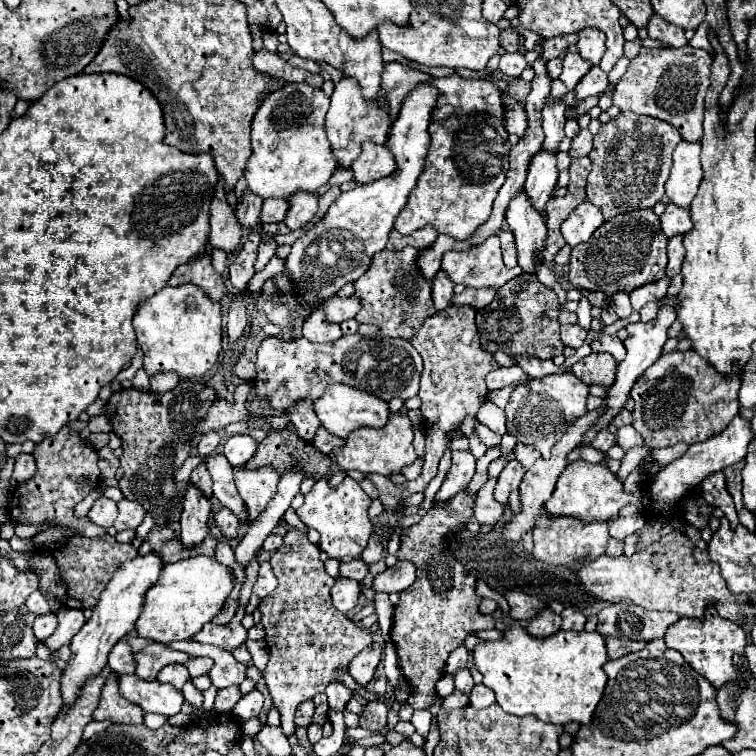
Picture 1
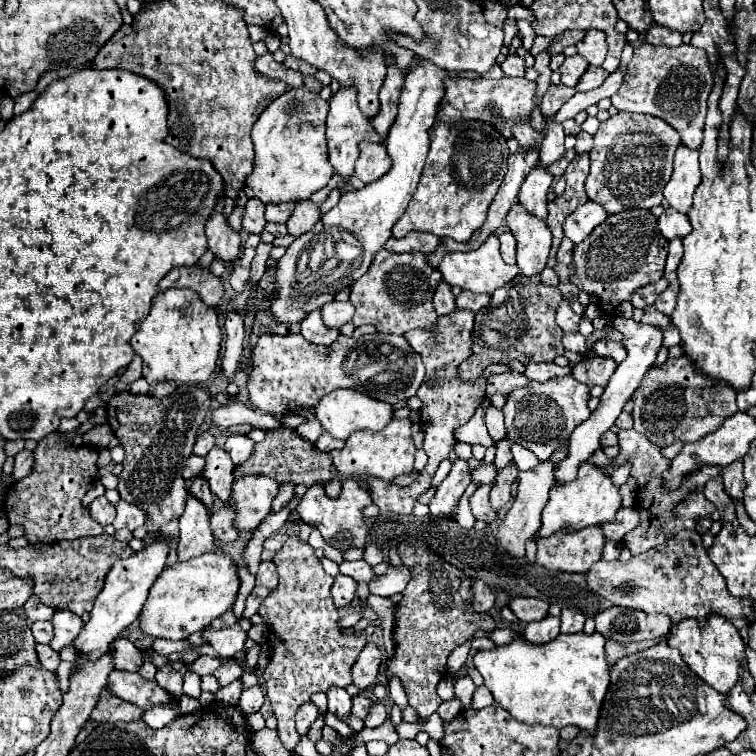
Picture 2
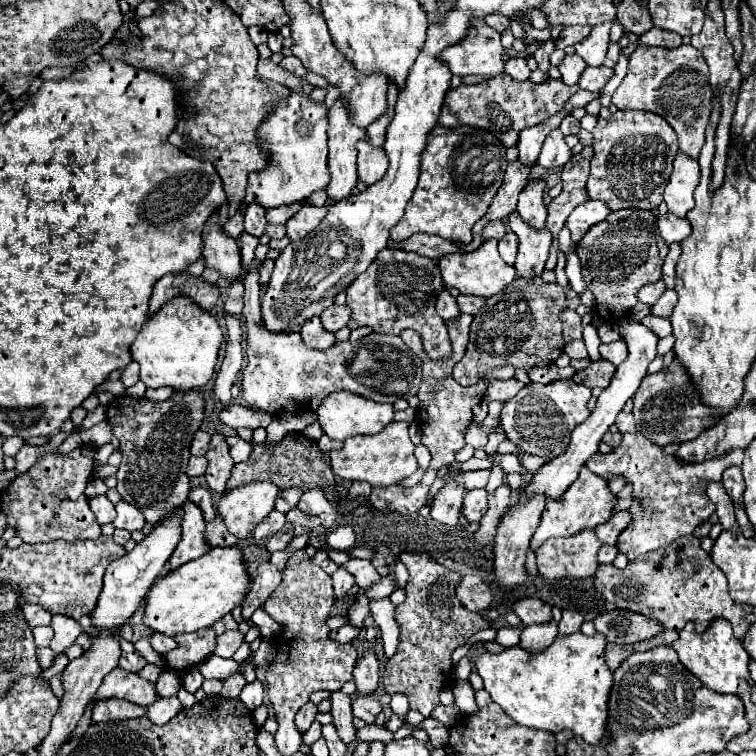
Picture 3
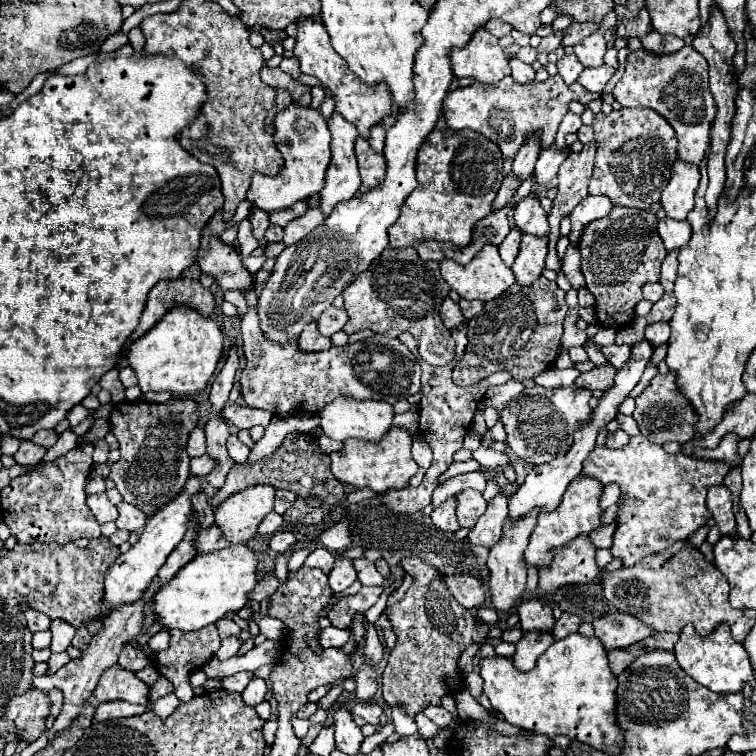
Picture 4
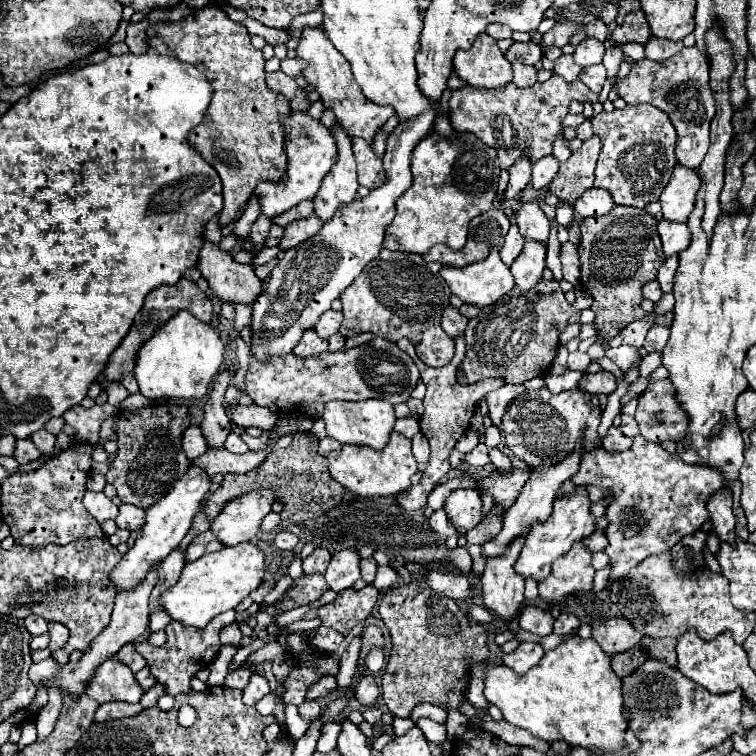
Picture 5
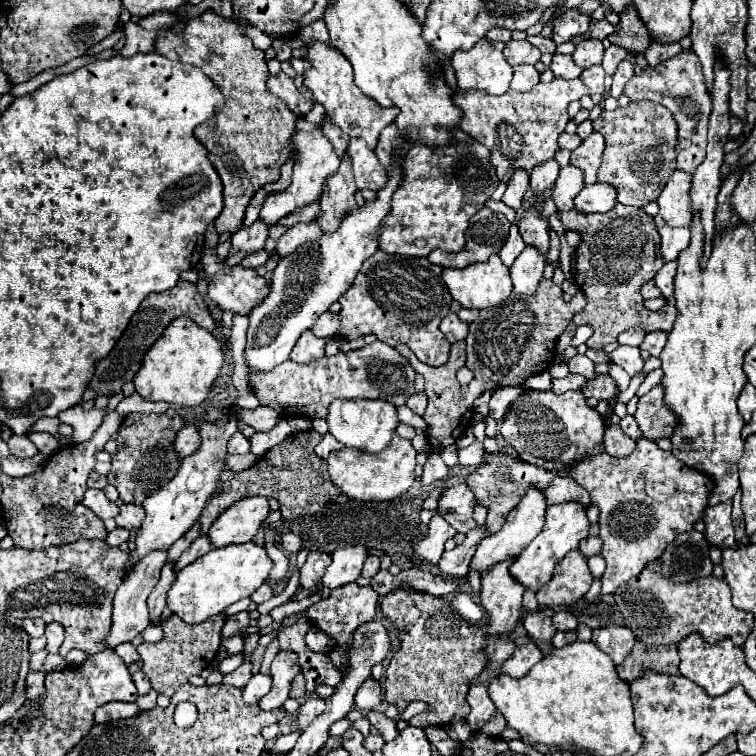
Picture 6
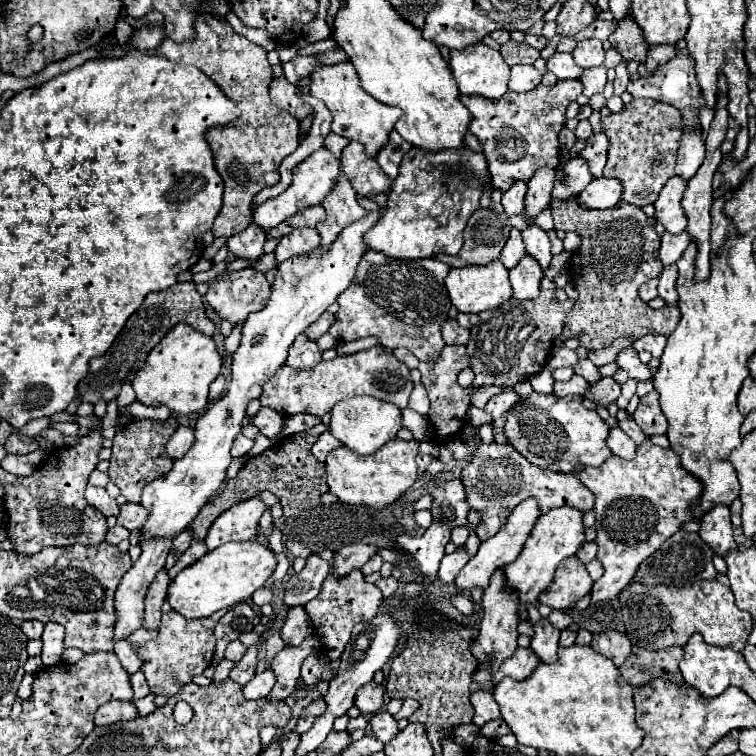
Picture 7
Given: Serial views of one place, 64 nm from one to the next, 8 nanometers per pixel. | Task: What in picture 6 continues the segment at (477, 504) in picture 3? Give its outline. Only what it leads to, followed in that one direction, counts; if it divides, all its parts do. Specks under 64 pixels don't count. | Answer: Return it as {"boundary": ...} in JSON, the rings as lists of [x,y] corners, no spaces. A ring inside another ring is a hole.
{"boundary":[[[456,484],[448,490],[444,490],[444,494],[440,496],[438,512],[448,520],[450,526],[454,526],[458,532],[466,534],[468,530],[478,526],[476,520],[472,518],[476,504],[478,502],[476,502],[472,490],[466,484]]]}

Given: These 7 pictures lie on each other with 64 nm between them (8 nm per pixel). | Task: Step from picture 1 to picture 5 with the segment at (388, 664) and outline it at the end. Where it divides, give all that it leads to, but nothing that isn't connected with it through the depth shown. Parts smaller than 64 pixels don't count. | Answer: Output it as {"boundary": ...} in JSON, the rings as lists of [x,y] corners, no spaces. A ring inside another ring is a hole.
{"boundary":[[[394,716],[394,722],[392,722],[392,728],[394,728],[394,734],[400,736],[400,734],[406,734],[410,728],[414,728],[416,722],[410,720],[410,718],[398,718]]]}

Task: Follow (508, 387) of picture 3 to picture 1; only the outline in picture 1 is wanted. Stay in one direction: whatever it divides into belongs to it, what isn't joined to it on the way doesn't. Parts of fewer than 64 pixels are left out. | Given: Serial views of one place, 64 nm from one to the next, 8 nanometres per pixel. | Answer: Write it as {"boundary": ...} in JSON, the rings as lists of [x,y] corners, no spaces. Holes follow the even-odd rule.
{"boundary":[[[510,366],[510,368],[498,368],[498,370],[492,370],[488,376],[486,376],[486,386],[488,390],[498,390],[498,388],[504,388],[508,384],[514,384],[514,382],[520,382],[524,380],[524,372],[520,370],[520,366]]]}

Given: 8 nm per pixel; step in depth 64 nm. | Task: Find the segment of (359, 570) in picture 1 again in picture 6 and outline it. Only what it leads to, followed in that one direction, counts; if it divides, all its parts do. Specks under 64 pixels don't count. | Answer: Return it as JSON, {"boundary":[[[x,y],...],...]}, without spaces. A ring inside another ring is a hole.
{"boundary":[[[368,556],[366,562],[364,562],[364,568],[362,568],[362,576],[364,578],[372,578],[380,568],[380,558],[378,556]]]}

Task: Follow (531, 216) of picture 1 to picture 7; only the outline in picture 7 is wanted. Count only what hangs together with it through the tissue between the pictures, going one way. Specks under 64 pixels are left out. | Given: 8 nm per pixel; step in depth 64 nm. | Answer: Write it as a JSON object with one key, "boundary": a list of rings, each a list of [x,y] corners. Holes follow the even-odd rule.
{"boundary":[[[526,254],[512,270],[510,270],[510,282],[514,288],[516,300],[532,300],[540,292],[540,280],[542,280],[542,266],[536,264],[536,260]]]}

